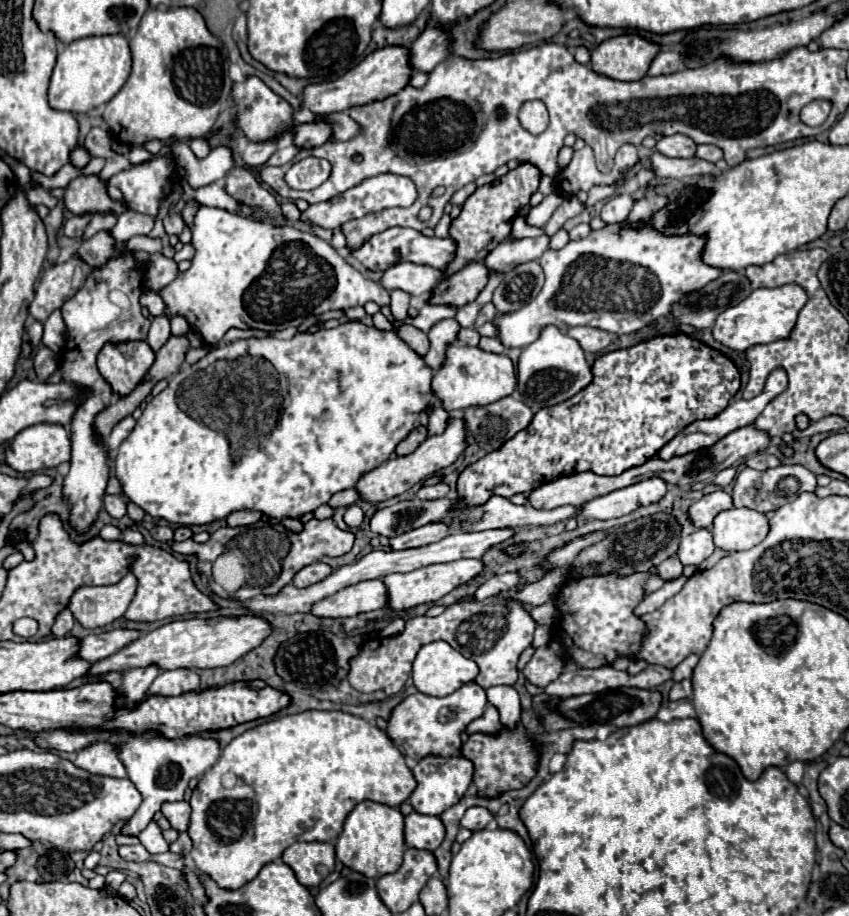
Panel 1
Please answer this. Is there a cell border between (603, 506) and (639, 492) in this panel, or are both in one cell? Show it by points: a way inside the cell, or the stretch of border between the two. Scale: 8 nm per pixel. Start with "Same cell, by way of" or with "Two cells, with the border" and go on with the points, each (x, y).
Same cell, by way of (621, 496)

